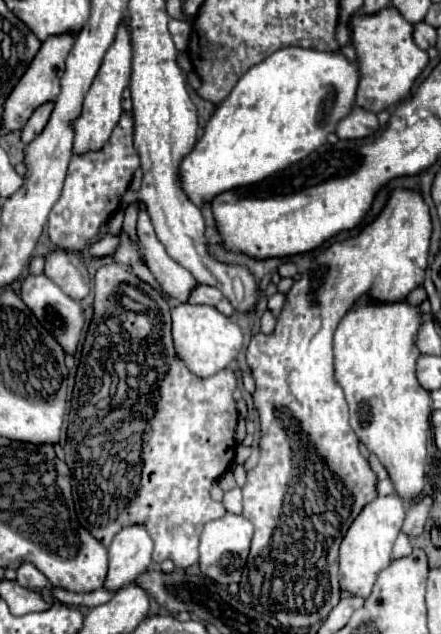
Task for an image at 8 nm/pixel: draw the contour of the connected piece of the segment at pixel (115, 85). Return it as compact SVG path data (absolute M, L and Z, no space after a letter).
M122 22L118 26L116 32L116 40L112 42L112 46L108 48L102 66L84 98L84 108L78 120L74 120L74 152L76 154L84 154L88 150L100 150L106 140L110 138L114 126L120 120L122 114L122 92L130 82L130 64L132 64L132 44L130 44L130 32L126 28L126 24Z

